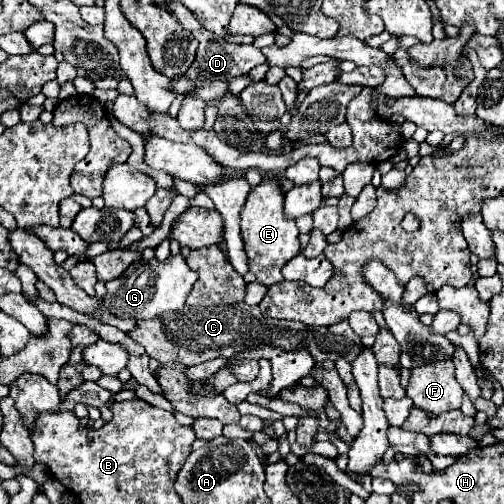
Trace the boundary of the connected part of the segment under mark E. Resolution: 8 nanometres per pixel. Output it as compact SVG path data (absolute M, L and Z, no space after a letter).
M267 178L249 192L247 202L241 210L241 236L245 252L249 256L249 272L257 276L257 282L267 288L283 282L281 268L301 252L301 244L295 222L283 218L283 192L279 190L277 180Z

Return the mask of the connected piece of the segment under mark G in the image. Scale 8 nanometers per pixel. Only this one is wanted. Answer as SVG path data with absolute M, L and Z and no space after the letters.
M181 254L169 256L165 262L139 260L133 262L123 276L113 282L107 282L107 296L103 298L105 308L117 318L135 318L135 320L151 320L159 318L165 312L175 312L185 304L189 290L193 288L197 274L187 266Z

